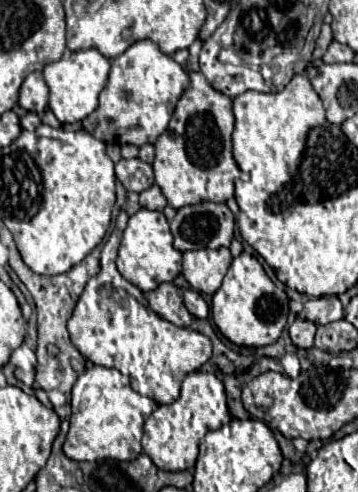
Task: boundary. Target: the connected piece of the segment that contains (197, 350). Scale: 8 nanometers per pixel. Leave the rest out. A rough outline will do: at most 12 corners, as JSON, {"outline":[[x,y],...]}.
{"outline":[[121,210],[67,322],[87,360],[157,404],[209,360],[211,340],[121,288]]}

